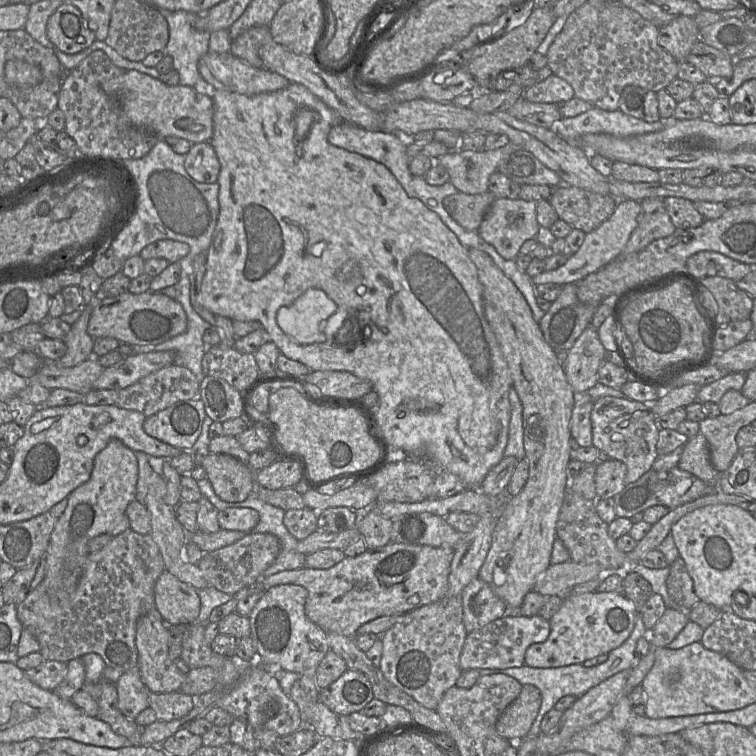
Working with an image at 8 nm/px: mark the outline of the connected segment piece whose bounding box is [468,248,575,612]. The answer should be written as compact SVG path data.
M468 248L469 257L472 260L472 262L475 264L477 268L478 278L480 283L483 286L483 308L484 308L484 314L485 318L487 319L493 333L495 334L495 337L497 339L497 342L499 344L499 347L501 349L502 355L507 363L508 369L510 371L510 375L512 378L512 388L517 392L519 399L522 403L523 412L522 412L522 426L523 426L523 445L525 450L525 458L528 461L529 465L529 474L528 479L521 490L519 494L516 496L510 497L508 500L508 503L506 504L506 507L504 508L504 511L502 512L501 516L499 517L495 530L492 535L492 542L491 547L489 549L489 552L487 554L487 557L480 569L478 577L485 581L493 590L493 592L502 599L508 609L509 612L518 612L519 608L521 607L525 595L533 590L533 587L537 581L537 579L547 570L547 568L551 565L551 553L552 553L552 547L554 540L556 538L556 523L559 516L559 512L564 500L565 491L568 487L568 477L566 473L566 468L568 465L568 462L570 459L570 446L569 446L569 440L571 437L570 434L570 419L572 414L572 409L574 405L574 392L567 382L563 365L560 364L560 362L557 360L555 356L554 350L551 348L551 346L545 341L543 334L539 328L539 324L535 321L533 318L532 311L526 302L523 294L520 292L520 290L515 286L515 284L503 273L503 271L497 267L497 265L494 263L492 258L485 252L478 250L476 248Z

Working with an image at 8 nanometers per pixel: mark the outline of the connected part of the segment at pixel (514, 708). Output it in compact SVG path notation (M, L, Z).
M531 684L522 685L519 696L503 711L497 720L496 733L517 743L528 735L542 704L540 690Z

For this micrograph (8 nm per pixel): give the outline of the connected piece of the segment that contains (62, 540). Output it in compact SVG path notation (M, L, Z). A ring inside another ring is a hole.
M111 439L106 447L94 459L90 479L74 489L67 497L68 504L63 514L57 519L45 554L46 568L43 579L49 598L67 599L75 592L83 573L89 553L87 543L91 538L108 533L112 526L125 514L128 505L135 500L138 480L138 463L135 452L119 439Z

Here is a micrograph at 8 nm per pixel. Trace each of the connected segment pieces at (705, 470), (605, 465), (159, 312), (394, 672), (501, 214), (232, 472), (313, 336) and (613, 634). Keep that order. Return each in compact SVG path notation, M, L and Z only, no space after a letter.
M701 433L689 438L684 444L684 450L677 466L695 475L708 486L718 486L720 472L713 467L710 461L708 443Z
M603 457L596 463L595 488L598 499L613 498L626 486L626 465L616 459Z
M101 287L97 293L87 332L92 338L112 337L130 345L156 345L165 342L187 329L187 316L176 300L150 290L140 294L130 292L113 297L102 297Z
M462 595L446 596L402 614L382 636L379 669L384 677L418 703L436 710L444 693L456 685L463 670L460 655L468 632L463 622Z
M495 199L479 229L480 237L506 260L514 260L525 241L536 237L540 228L536 203L523 199Z
M209 453L200 464L215 494L226 502L242 502L253 491L254 471L248 463L219 453Z
M309 288L293 303L282 306L276 313L276 321L282 331L301 344L313 344L324 342L326 333L328 340L336 337L343 324L348 324L349 319L343 308L335 303L327 294L319 288Z
M588 592L564 597L560 609L549 620L551 631L542 643L531 644L525 653L525 664L535 668L555 668L608 654L632 633L636 609L633 601L615 592Z

